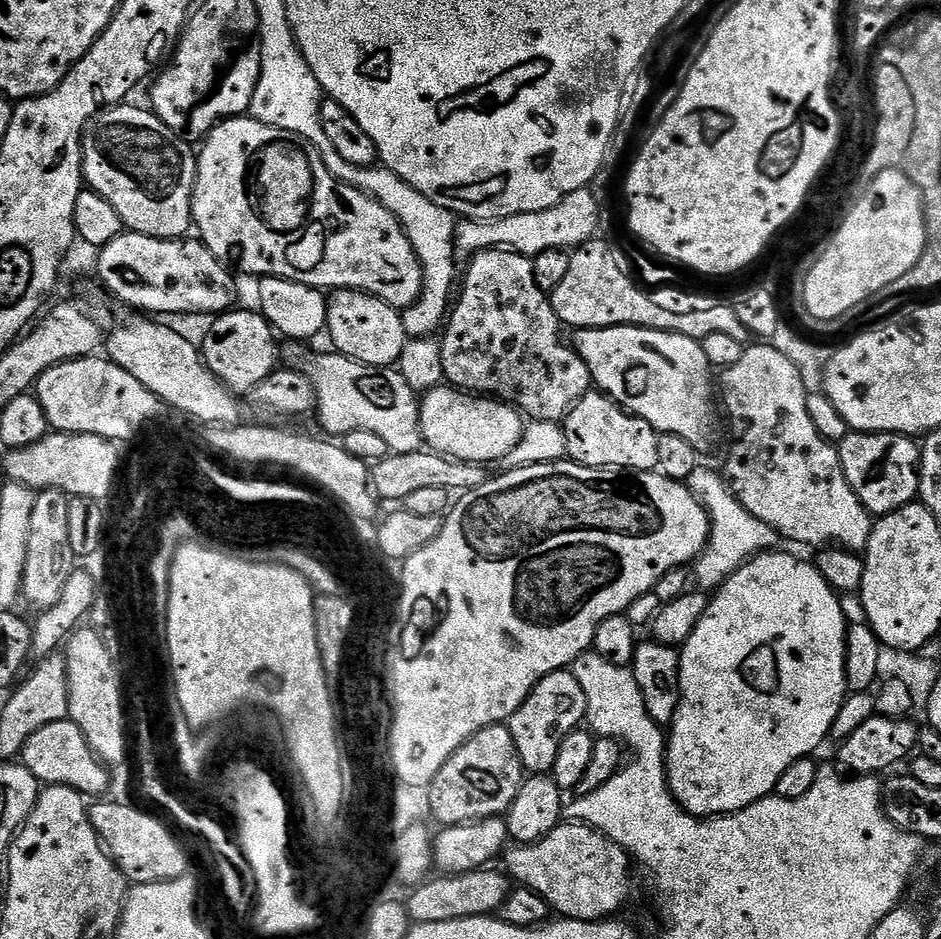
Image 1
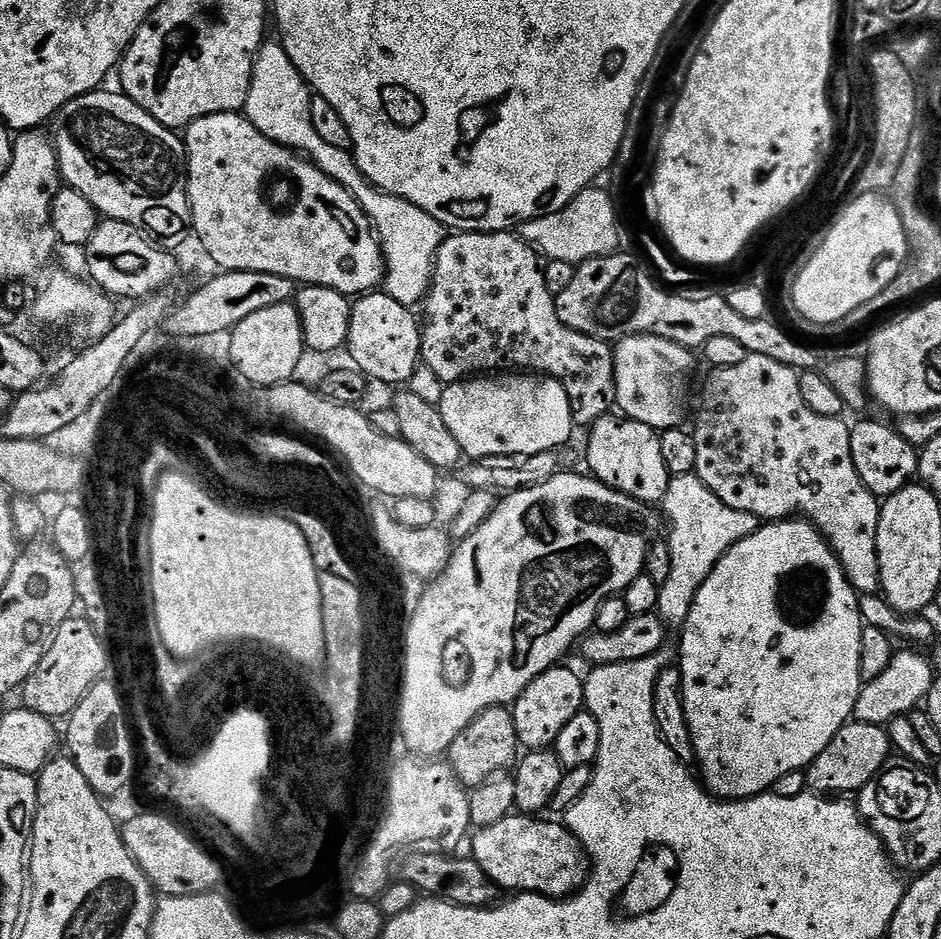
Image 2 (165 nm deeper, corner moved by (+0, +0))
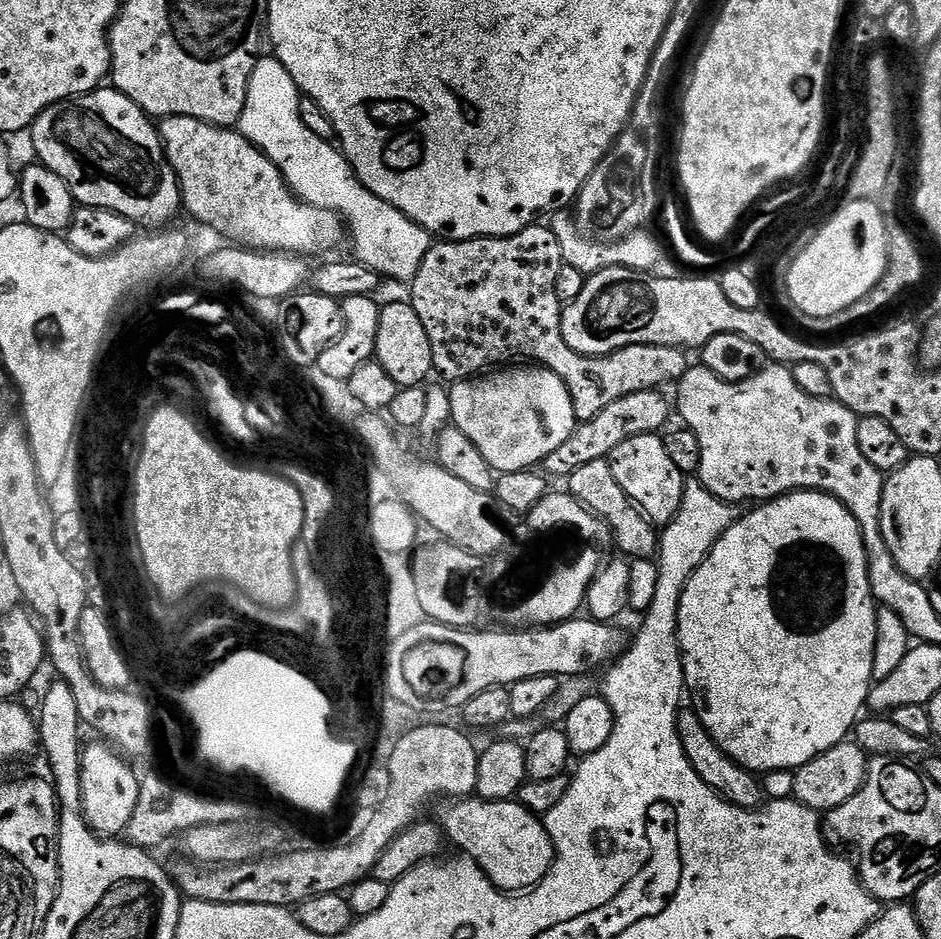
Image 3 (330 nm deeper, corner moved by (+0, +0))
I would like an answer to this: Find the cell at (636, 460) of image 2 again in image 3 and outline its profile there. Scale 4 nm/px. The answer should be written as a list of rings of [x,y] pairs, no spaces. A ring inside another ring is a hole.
[[[659,435],[639,436],[622,442],[622,446],[612,451],[610,463],[614,470],[614,478],[618,478],[618,486],[626,490],[626,494],[653,525],[668,524],[674,518],[674,514],[678,514],[686,476],[678,470],[678,466],[674,466],[670,454],[666,454],[666,446]]]

